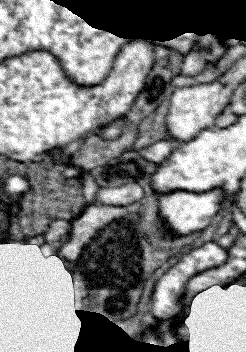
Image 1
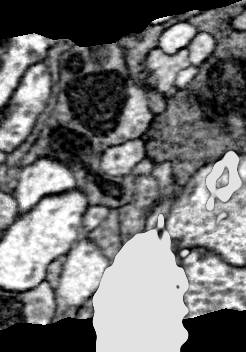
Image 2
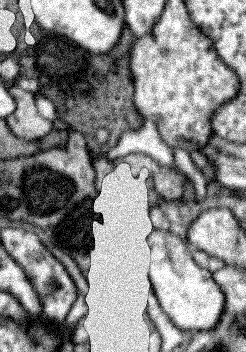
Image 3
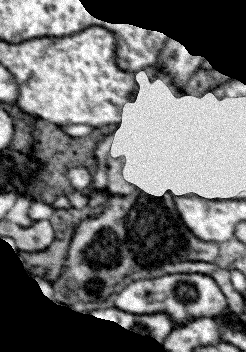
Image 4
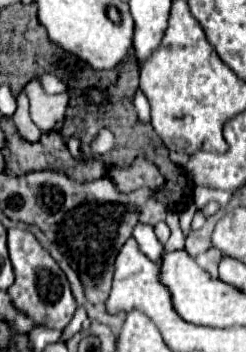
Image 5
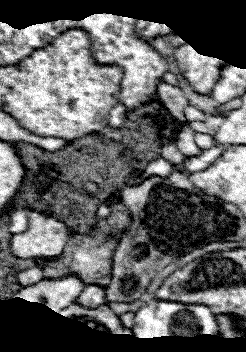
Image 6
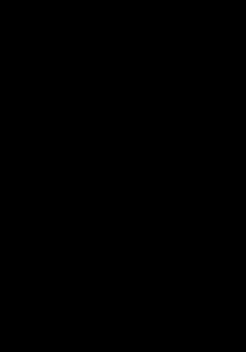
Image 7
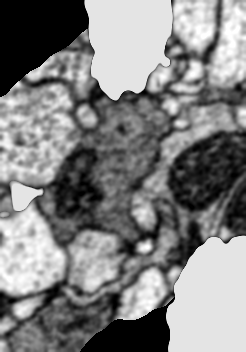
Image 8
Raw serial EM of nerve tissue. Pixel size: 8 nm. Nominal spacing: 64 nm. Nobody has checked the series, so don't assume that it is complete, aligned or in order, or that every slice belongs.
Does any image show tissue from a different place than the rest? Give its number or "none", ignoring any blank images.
none

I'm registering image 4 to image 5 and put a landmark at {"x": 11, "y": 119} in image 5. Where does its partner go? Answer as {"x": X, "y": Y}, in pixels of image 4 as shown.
{"x": 20, "y": 248}

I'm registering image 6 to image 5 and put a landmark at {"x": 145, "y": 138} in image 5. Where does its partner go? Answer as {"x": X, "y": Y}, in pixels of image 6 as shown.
{"x": 90, "y": 147}

